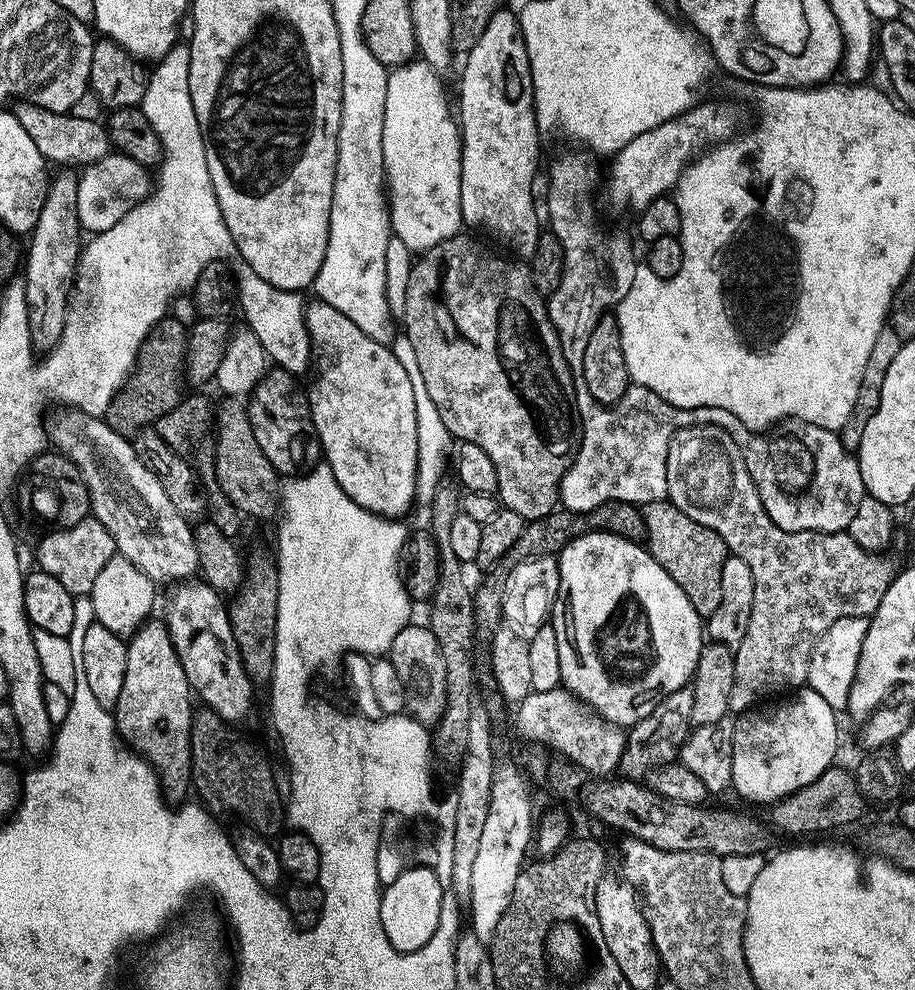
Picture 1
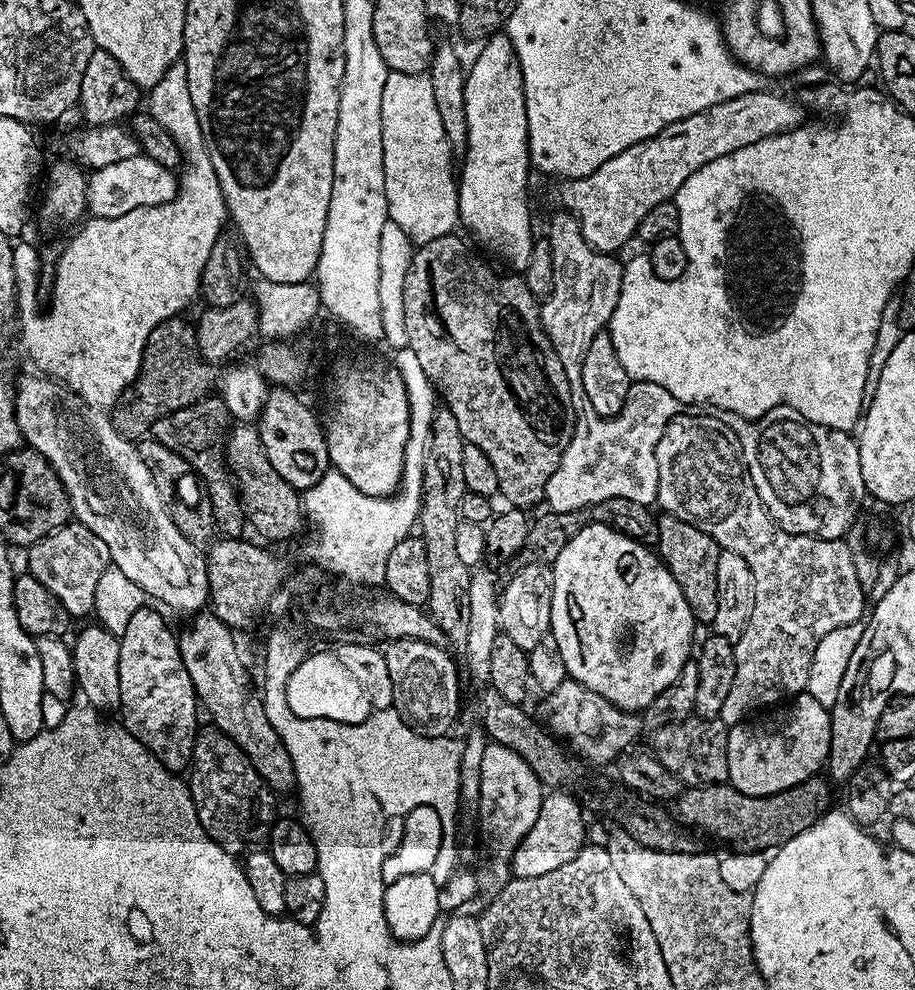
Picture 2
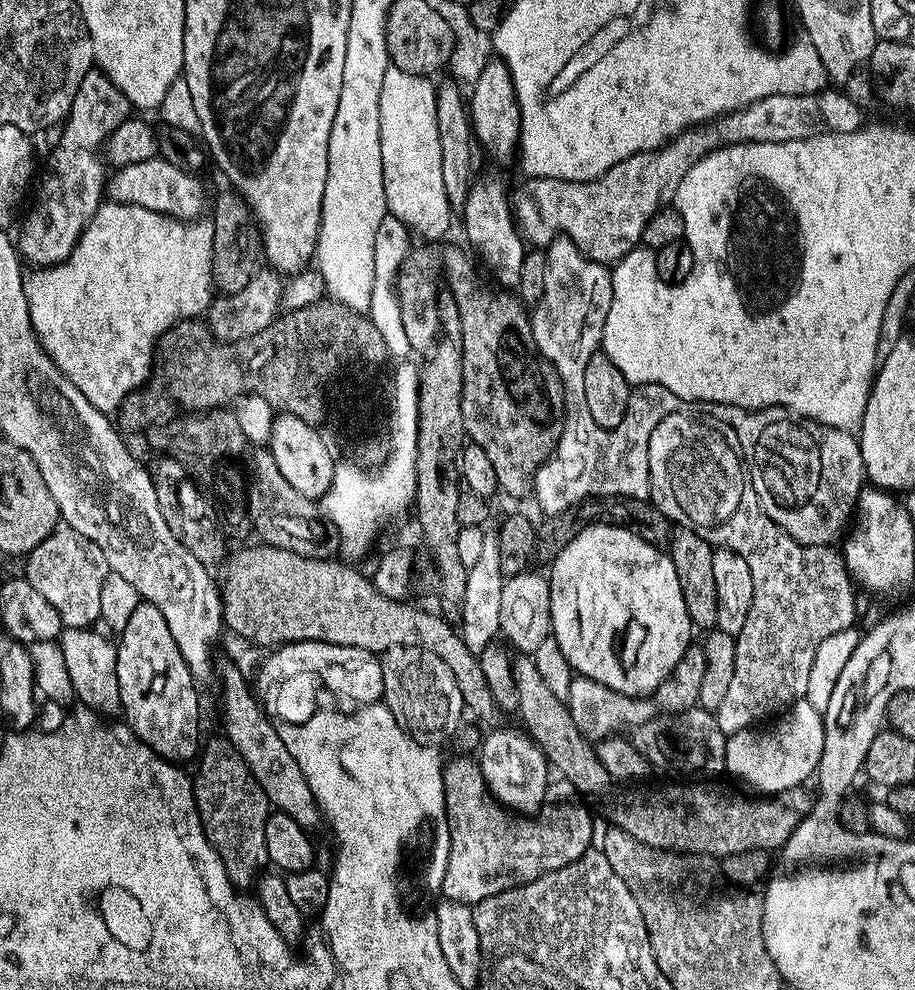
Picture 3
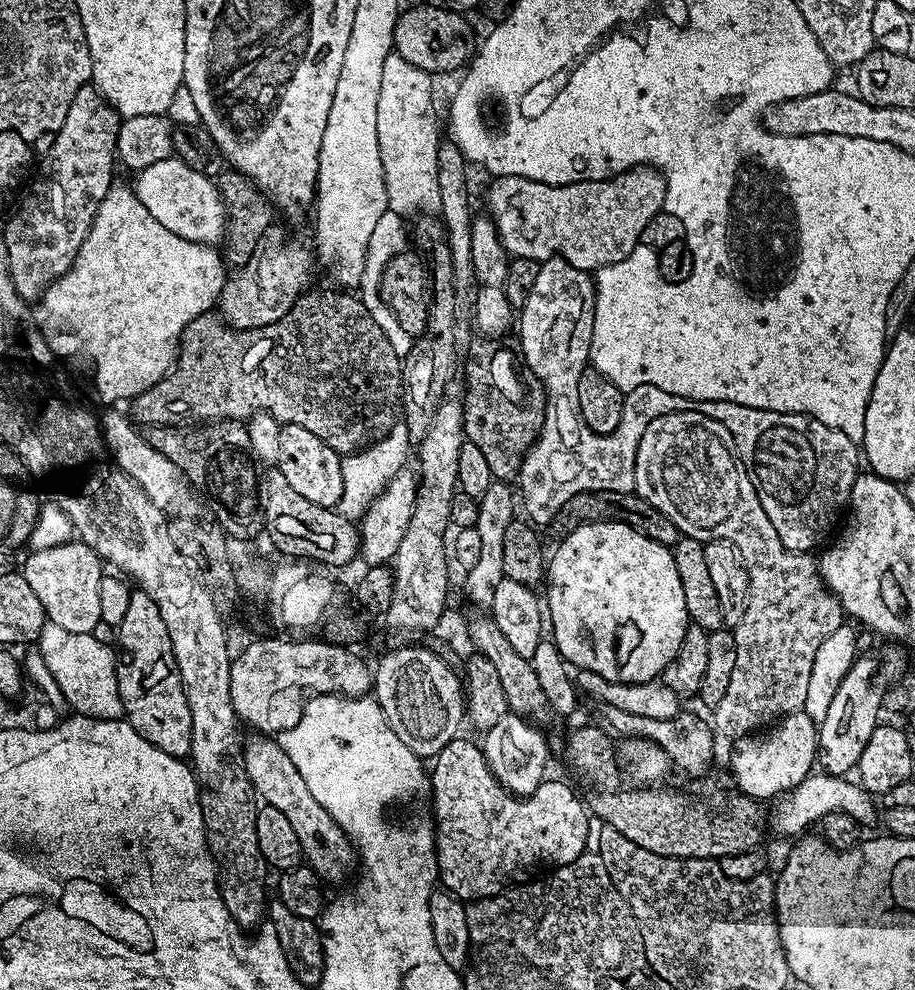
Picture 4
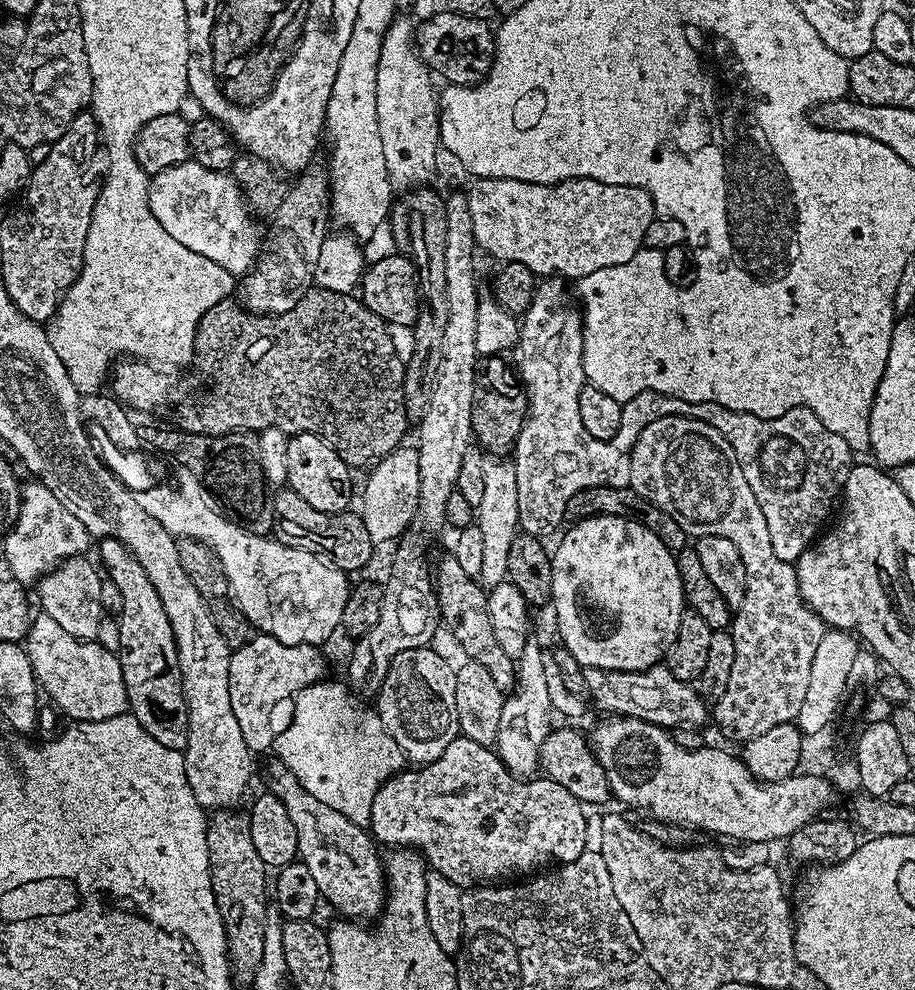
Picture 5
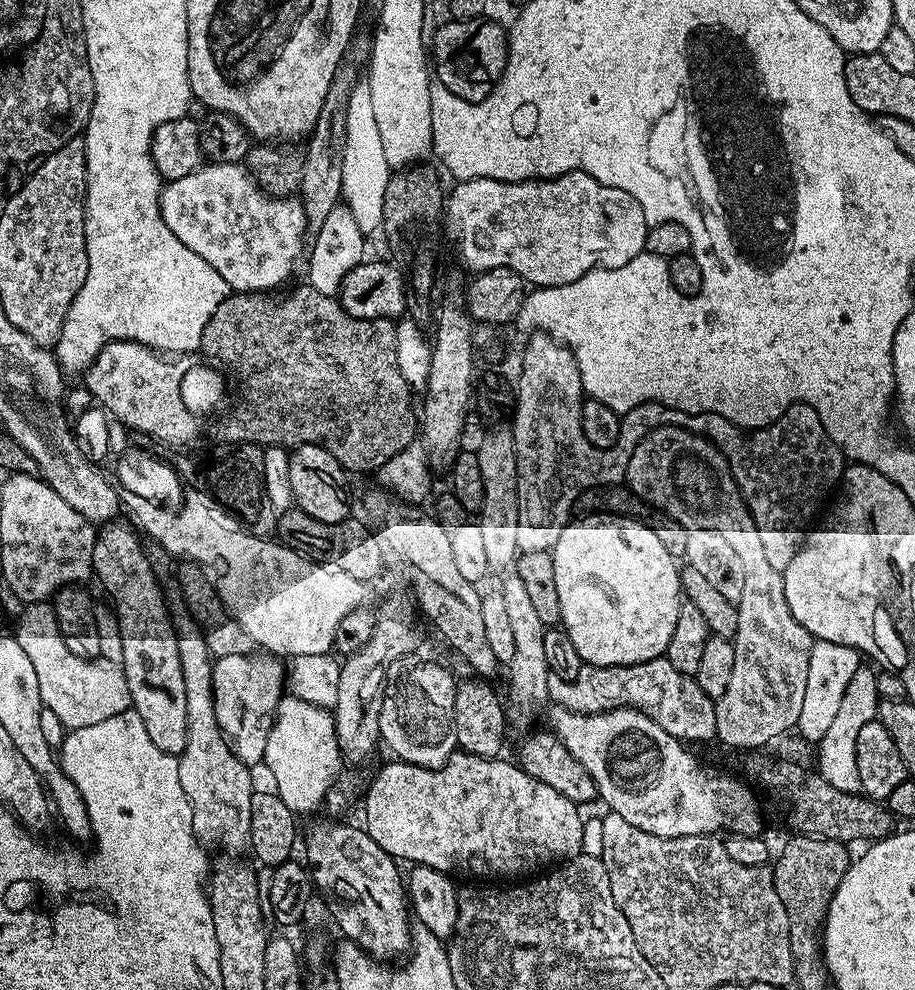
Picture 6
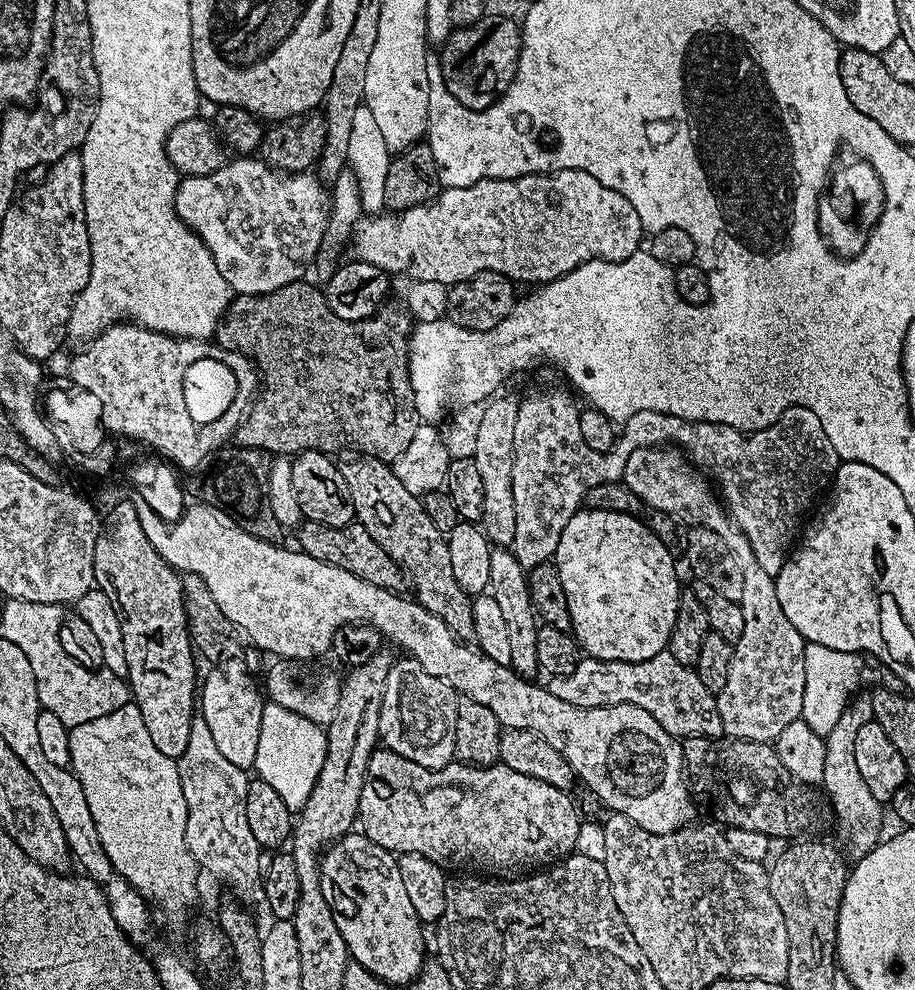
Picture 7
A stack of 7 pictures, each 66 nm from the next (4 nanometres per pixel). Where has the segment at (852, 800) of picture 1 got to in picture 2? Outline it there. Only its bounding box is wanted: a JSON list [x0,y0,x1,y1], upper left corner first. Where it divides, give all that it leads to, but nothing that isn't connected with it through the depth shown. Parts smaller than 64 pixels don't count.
[674,774,832,852]

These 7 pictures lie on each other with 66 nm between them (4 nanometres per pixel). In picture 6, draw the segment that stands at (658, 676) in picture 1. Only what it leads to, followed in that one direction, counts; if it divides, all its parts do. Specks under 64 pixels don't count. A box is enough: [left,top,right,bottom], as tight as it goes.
[552,516,682,670]

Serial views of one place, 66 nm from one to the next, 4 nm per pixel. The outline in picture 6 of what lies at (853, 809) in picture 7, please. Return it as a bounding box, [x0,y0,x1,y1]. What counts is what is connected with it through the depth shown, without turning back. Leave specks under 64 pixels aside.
[818,666,880,794]

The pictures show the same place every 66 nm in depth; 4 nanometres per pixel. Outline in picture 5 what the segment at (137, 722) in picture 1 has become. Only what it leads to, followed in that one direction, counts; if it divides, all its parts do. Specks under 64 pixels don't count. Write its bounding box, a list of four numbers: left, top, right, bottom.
[99,538,188,748]

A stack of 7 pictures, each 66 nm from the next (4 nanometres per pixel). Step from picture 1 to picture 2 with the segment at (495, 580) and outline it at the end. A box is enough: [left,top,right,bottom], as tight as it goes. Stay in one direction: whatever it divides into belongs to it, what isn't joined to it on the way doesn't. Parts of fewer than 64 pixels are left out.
[524,498,658,557]

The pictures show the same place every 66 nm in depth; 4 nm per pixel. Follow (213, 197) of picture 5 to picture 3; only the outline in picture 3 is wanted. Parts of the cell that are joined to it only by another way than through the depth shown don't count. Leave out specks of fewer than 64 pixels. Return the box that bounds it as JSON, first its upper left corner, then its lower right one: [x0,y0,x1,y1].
[105,156,204,222]

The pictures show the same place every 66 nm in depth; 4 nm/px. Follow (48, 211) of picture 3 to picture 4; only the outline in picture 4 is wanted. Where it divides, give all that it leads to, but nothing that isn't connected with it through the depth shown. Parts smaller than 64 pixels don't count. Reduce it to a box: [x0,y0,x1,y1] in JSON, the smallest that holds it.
[2,84,121,301]

